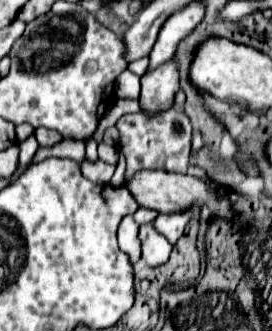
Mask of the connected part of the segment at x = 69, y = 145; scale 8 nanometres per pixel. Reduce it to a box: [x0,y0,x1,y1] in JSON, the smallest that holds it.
[31,138,85,164]

